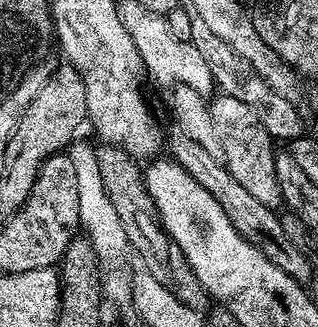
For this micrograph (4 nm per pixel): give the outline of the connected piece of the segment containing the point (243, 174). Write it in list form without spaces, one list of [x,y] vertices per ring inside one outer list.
[[[216,95],[216,100],[210,101],[211,113],[213,114],[213,127],[217,134],[217,139],[221,141],[222,161],[227,165],[229,174],[253,194],[253,198],[258,198],[260,202],[265,202],[270,208],[278,209],[281,204],[279,186],[277,184],[277,174],[275,173],[275,153],[276,145],[273,143],[270,134],[261,126],[257,114],[245,106],[245,102],[237,102],[237,98]]]

